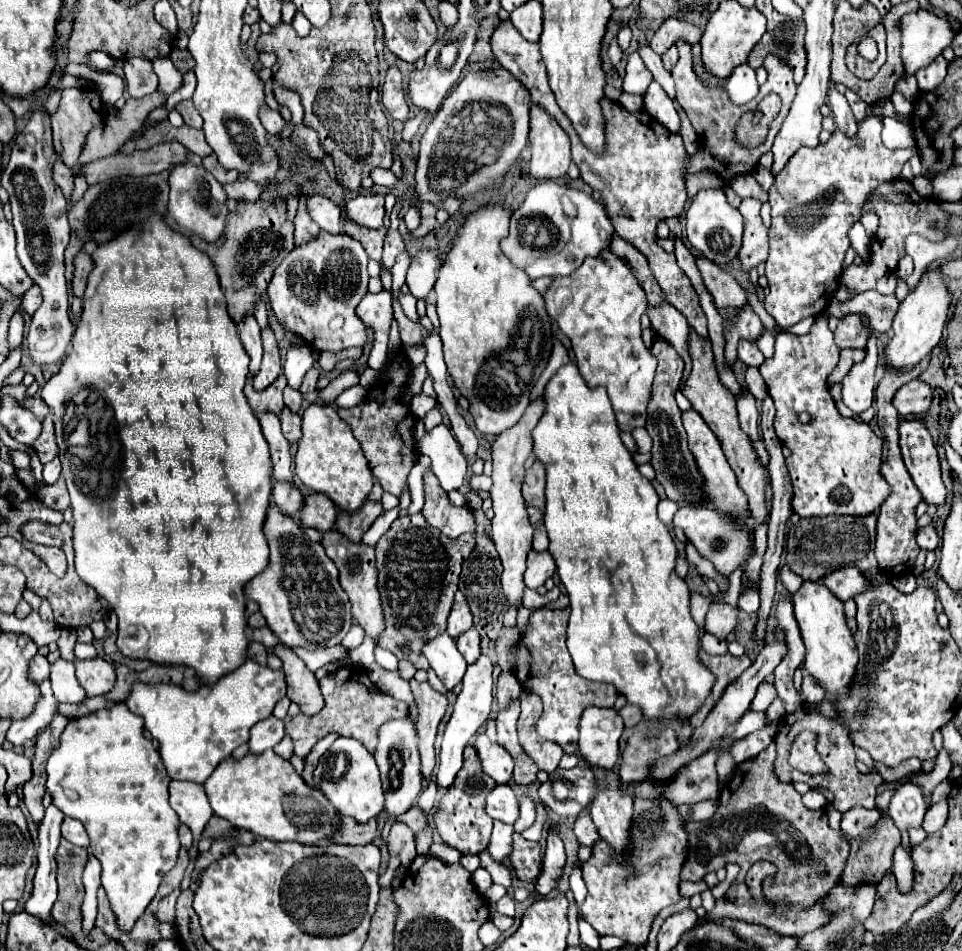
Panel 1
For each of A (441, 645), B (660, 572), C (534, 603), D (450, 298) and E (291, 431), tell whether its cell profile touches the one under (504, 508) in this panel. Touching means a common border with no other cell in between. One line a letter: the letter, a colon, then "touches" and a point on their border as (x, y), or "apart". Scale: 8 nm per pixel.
A: apart
B: touches (536, 425)
C: touches (522, 596)
D: touches (512, 425)
E: apart

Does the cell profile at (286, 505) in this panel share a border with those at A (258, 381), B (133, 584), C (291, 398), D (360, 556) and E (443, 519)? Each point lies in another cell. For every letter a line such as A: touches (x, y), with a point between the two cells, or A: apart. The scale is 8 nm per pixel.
A: apart
B: touches (270, 492)
C: apart
D: apart
E: apart

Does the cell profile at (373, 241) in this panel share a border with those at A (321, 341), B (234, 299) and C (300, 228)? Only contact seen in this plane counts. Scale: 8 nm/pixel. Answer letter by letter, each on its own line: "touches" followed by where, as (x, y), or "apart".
A: touches (357, 241)
B: apart
C: apart

